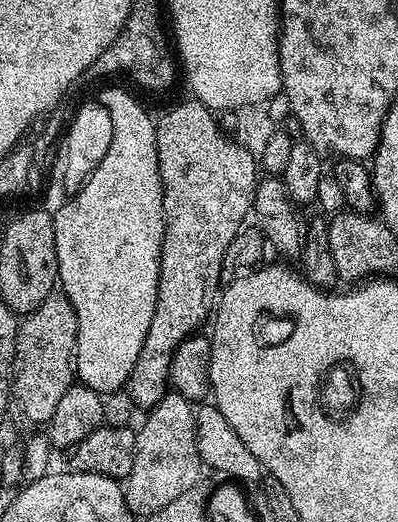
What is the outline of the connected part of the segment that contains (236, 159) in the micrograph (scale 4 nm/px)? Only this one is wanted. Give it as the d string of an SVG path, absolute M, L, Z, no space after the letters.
M187 99L181 105L165 111L156 121L156 142L158 163L164 192L164 242L160 252L160 278L158 279L158 303L154 307L154 319L150 319L150 331L146 331L146 343L130 379L126 392L139 409L153 409L170 391L170 359L174 351L197 332L204 320L213 316L218 294L222 289L220 277L224 273L226 247L245 228L248 215L253 212L258 182L258 157L246 151L244 145L236 142L235 136L220 130L217 114L195 99Z

